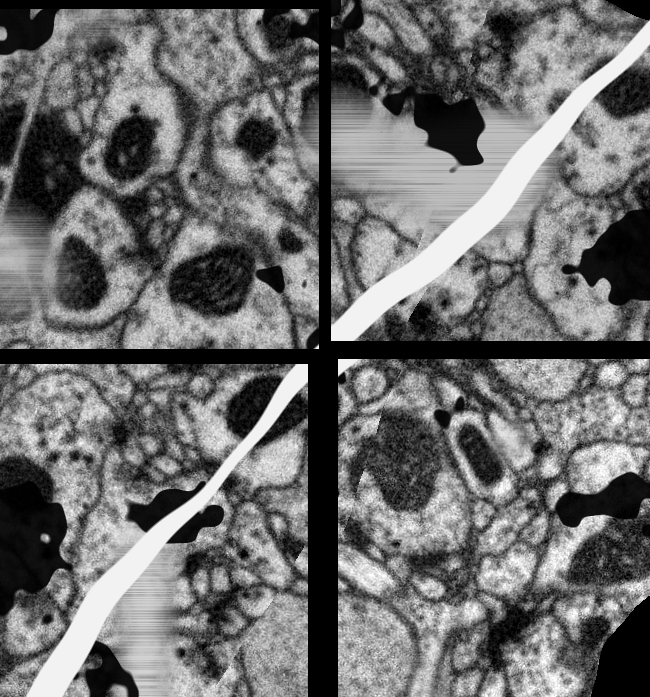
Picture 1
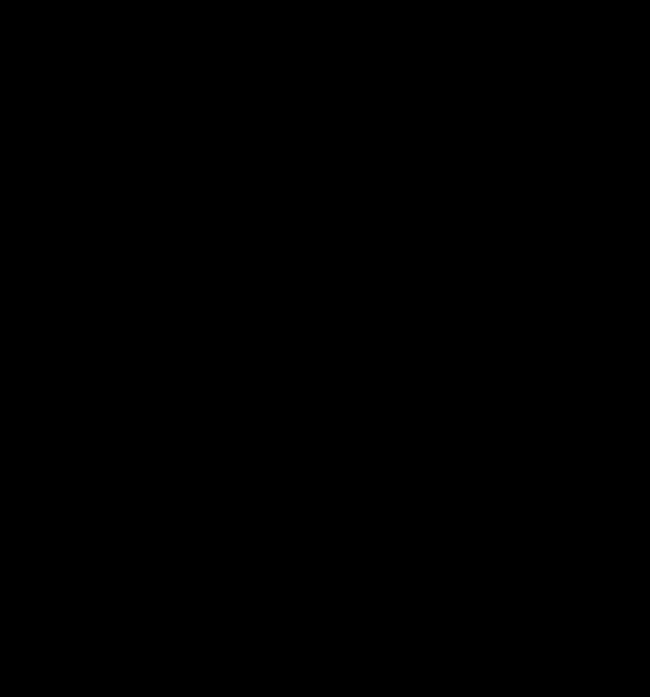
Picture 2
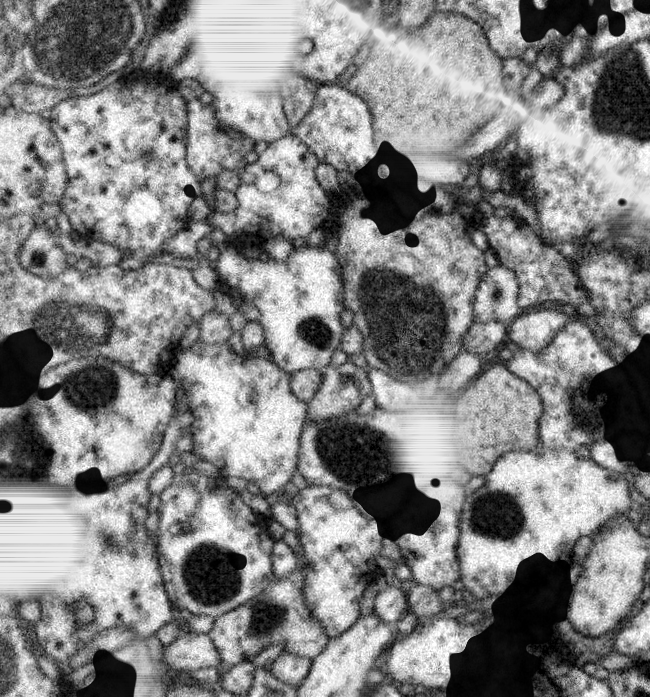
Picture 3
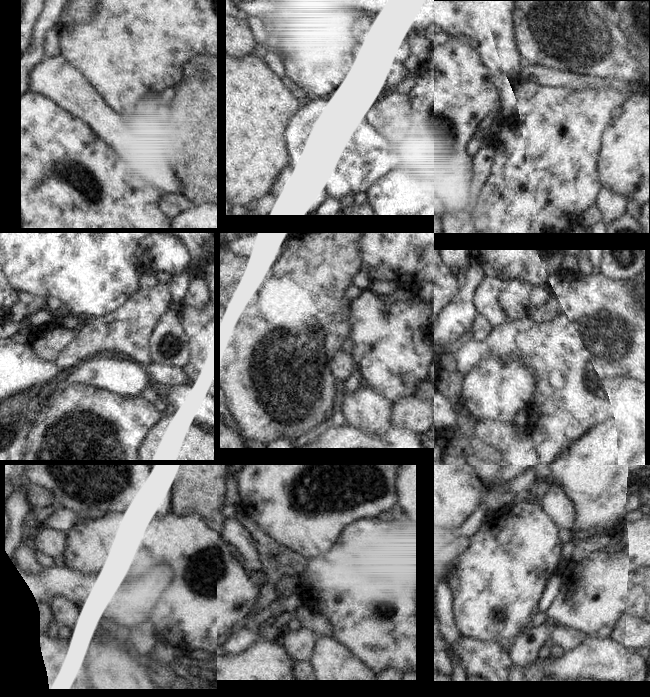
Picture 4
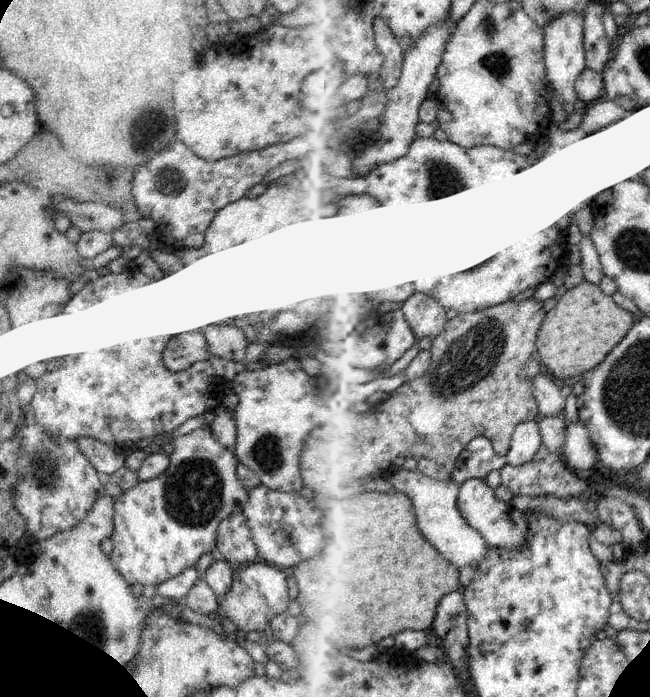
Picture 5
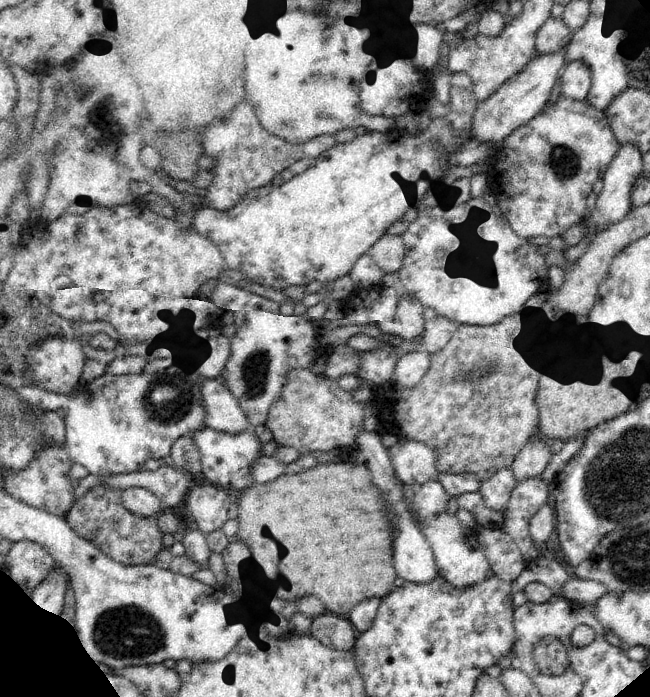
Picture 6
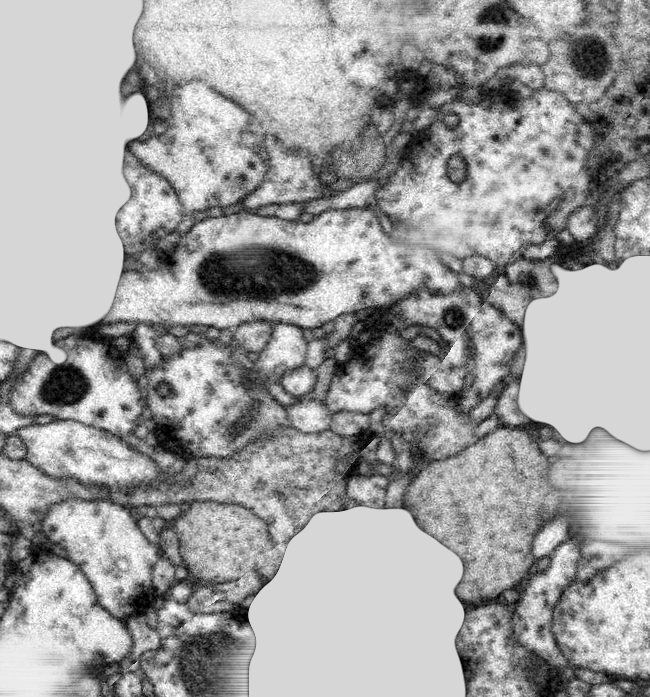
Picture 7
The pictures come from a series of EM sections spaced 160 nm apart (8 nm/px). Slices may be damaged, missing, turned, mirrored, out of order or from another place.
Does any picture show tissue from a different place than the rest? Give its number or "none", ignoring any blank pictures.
none

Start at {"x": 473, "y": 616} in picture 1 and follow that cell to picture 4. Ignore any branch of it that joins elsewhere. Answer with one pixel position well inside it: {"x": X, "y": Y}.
{"x": 152, "y": 17}

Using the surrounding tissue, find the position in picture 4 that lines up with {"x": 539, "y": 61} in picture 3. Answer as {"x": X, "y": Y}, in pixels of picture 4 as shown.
{"x": 132, "y": 101}

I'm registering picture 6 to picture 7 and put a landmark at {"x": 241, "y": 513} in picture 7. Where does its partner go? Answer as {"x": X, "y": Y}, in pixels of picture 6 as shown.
{"x": 545, "y": 384}

